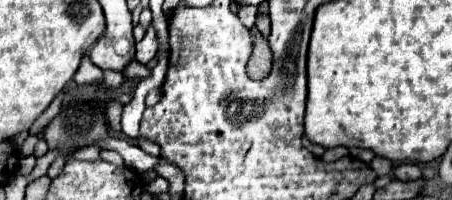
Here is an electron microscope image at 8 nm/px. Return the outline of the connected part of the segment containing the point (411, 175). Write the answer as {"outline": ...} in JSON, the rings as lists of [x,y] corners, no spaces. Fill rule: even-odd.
{"outline":[[[404,162],[404,164],[398,164],[394,168],[394,178],[396,180],[402,180],[402,182],[408,182],[408,180],[418,180],[422,176],[420,168],[416,164],[410,164],[410,162]]]}

